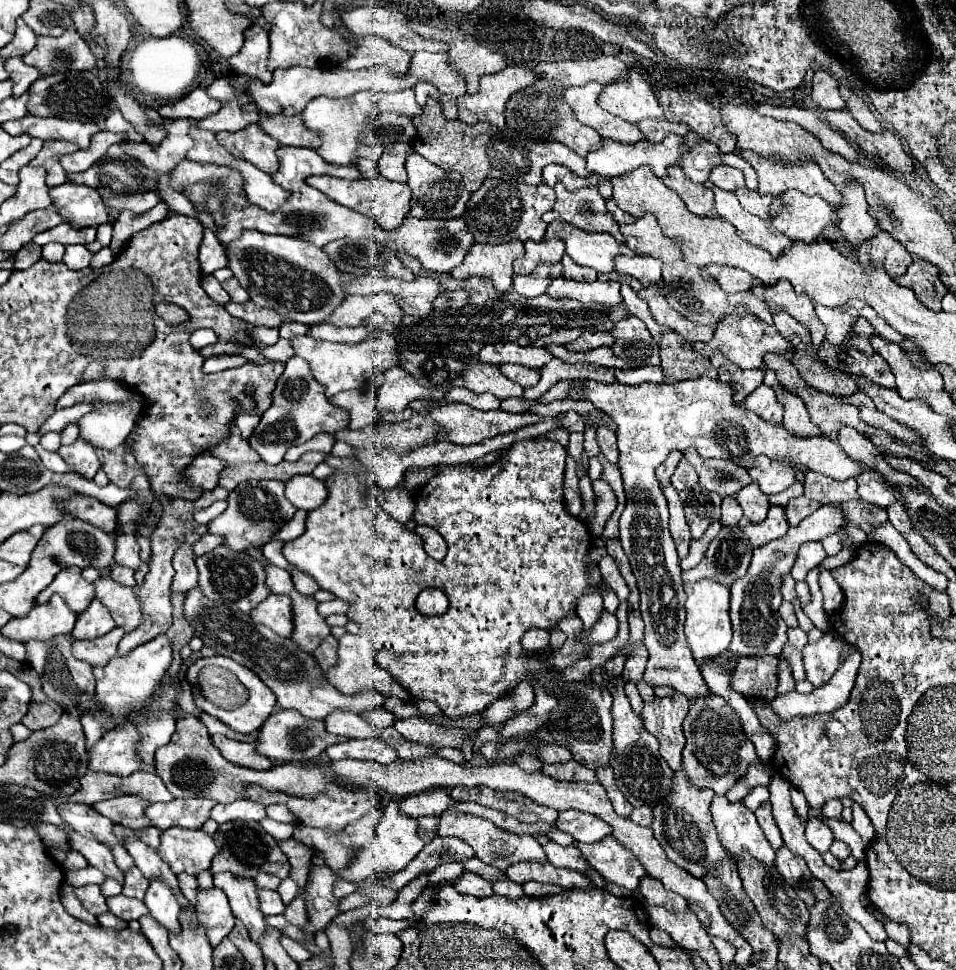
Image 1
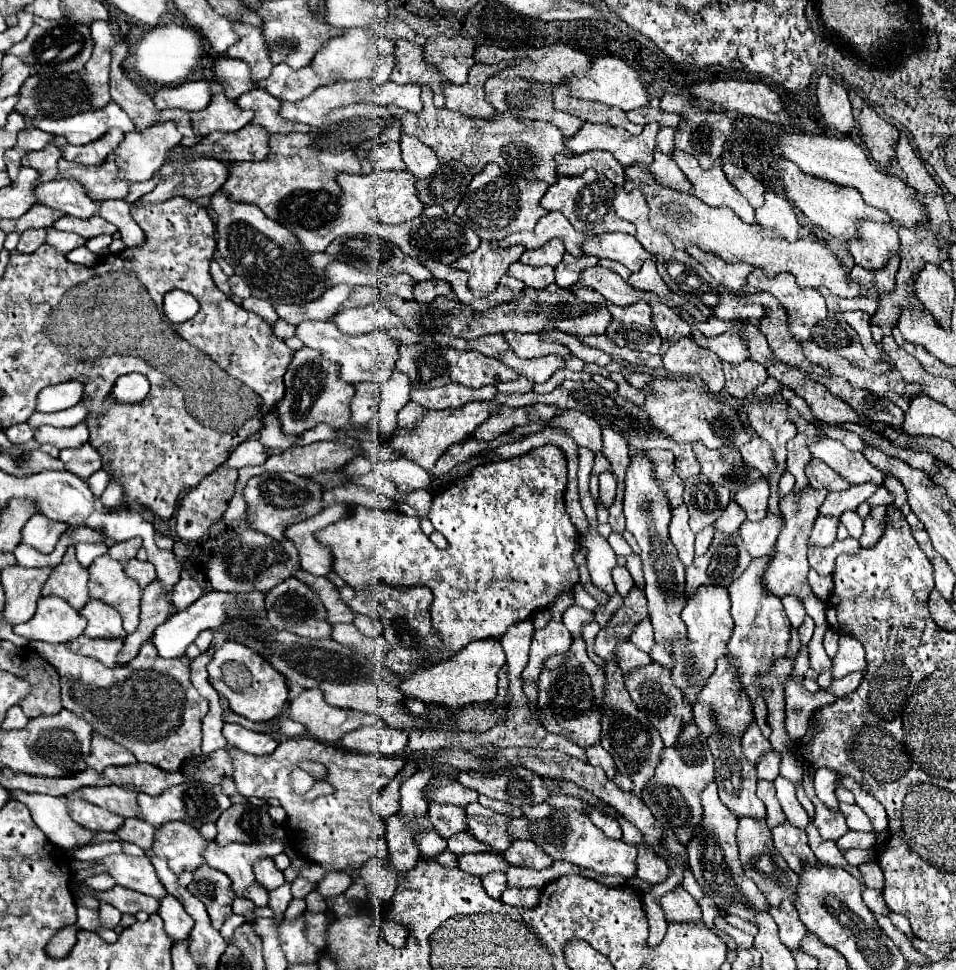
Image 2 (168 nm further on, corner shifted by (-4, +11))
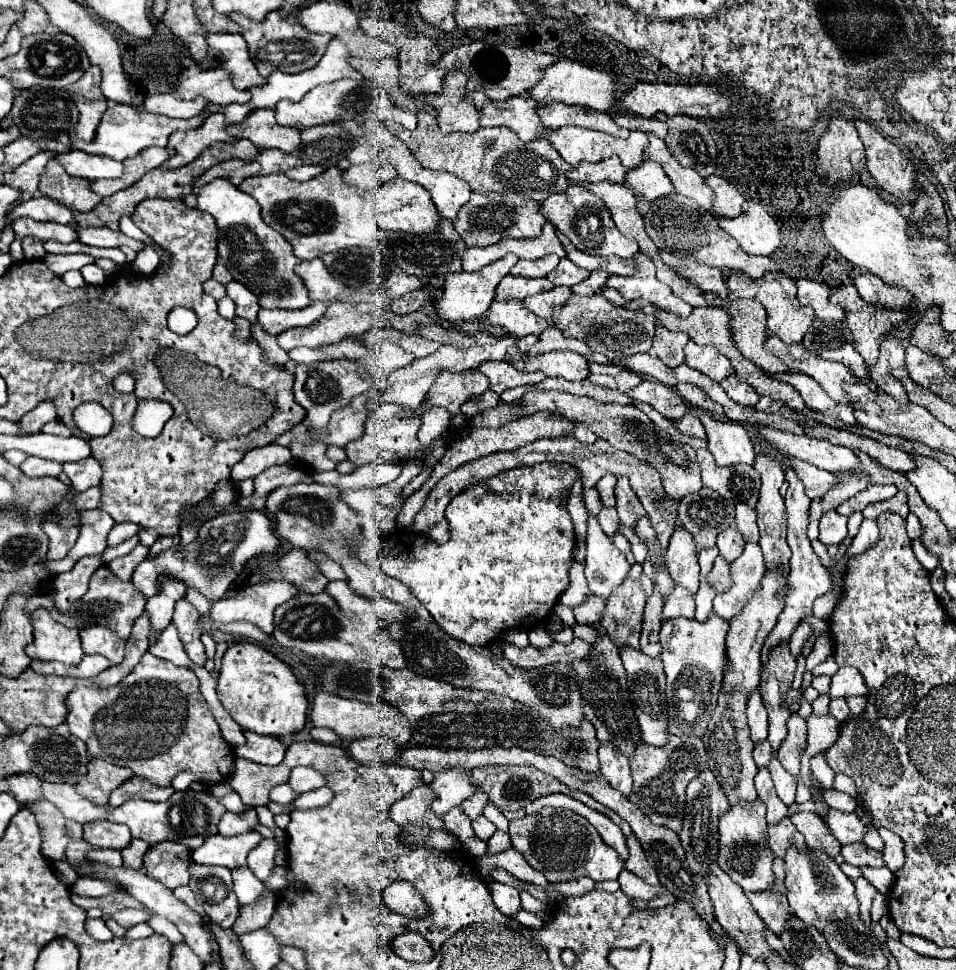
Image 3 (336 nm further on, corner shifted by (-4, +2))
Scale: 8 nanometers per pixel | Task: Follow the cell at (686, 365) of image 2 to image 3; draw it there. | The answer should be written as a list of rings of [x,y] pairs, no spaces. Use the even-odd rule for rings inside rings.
[[[678,383],[678,385],[676,385],[676,391],[678,391],[690,405],[694,405],[694,407],[698,407],[698,409],[704,409],[704,411],[716,415],[716,417],[724,417],[722,405],[714,403],[712,399],[708,399],[708,395],[702,393],[700,387],[690,385],[690,383]]]

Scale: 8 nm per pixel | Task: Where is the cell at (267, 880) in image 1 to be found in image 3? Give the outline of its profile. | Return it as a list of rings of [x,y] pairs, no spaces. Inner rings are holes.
[[[274,867],[272,875],[268,877],[268,881],[264,883],[270,891],[276,891],[276,889],[284,889],[286,887],[286,867]]]

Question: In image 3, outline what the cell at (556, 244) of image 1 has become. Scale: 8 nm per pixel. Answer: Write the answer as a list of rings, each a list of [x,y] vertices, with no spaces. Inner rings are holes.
[[[546,255],[546,257],[536,259],[536,261],[520,259],[510,269],[510,275],[518,275],[518,277],[546,277],[558,265],[558,261],[560,261],[558,255]]]

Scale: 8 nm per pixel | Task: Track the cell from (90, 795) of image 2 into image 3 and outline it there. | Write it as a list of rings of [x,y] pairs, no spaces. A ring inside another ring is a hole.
[[[42,781],[42,795],[50,803],[54,803],[66,819],[72,819],[78,823],[94,823],[94,821],[106,819],[108,805],[98,807],[88,799],[82,799],[72,785],[52,785]]]

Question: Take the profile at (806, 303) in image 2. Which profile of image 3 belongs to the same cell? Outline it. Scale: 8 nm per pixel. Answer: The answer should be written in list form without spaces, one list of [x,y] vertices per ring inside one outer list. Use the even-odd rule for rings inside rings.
[[[732,271],[726,279],[726,287],[728,291],[736,293],[738,297],[744,297],[744,299],[756,299],[764,305],[766,313],[768,313],[768,319],[766,319],[766,327],[772,335],[780,337],[786,345],[790,343],[800,343],[804,333],[808,331],[810,323],[814,321],[814,311],[810,311],[810,307],[802,307],[798,303],[798,297],[796,297],[796,291],[794,291],[794,281],[786,275],[762,275],[760,279],[750,279],[748,275],[740,273],[740,271]]]

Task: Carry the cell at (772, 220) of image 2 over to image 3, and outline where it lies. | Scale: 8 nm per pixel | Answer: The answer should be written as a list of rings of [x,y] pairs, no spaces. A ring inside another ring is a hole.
[[[746,201],[738,217],[720,217],[718,225],[734,237],[748,255],[772,255],[780,245],[780,227],[776,219],[756,201]]]

